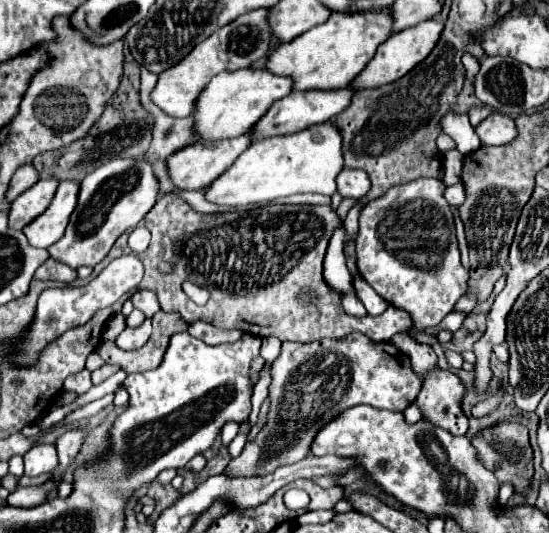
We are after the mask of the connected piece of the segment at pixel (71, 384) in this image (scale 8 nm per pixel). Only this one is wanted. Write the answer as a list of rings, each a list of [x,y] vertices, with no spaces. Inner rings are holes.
[[[87,369],[69,375],[63,385],[65,391],[73,391],[73,393],[85,393],[89,387],[91,387],[91,373]]]

